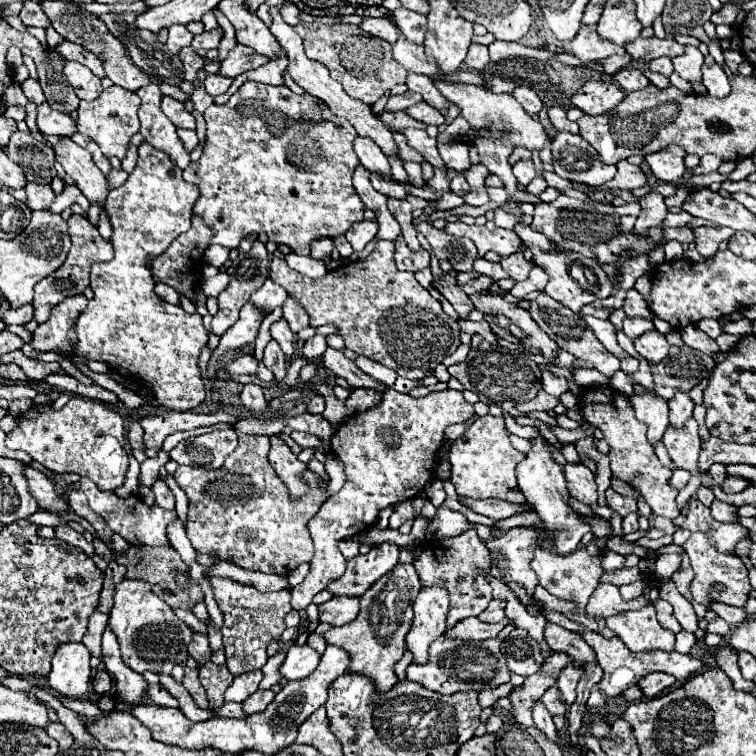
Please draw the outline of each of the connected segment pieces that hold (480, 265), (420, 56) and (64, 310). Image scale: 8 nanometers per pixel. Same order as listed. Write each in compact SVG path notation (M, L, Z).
M479 258L479 260L473 264L473 268L475 268L479 274L483 274L483 276L489 276L489 278L493 278L493 280L509 278L509 276L507 276L507 272L501 268L501 264L487 262L485 258Z
M399 32L397 42L393 44L393 56L409 72L423 74L423 76L433 80L433 68L437 68L437 62L423 52L421 44L409 42L401 32Z
M83 294L65 298L59 302L45 324L39 324L33 336L33 348L37 352L49 352L49 350L71 350L71 342L75 342L75 318L81 314L81 310L87 306L87 298Z

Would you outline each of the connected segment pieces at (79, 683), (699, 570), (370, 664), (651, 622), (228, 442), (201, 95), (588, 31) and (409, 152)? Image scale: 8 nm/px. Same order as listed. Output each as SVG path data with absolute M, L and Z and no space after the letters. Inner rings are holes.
M59 644L53 654L53 668L47 674L49 686L67 698L85 698L91 682L89 660L91 654L83 644Z
M699 532L691 534L691 538L683 544L683 550L689 554L691 566L695 572L695 578L691 582L691 594L697 602L705 606L709 606L709 602L723 602L737 608L745 606L751 592L751 584L747 578L747 568L737 554L719 552L715 548L715 542L711 542L705 534L699 534Z
M397 564L389 574L385 574L379 582L375 582L359 598L361 610L353 622L345 626L333 626L323 634L327 644L341 646L343 650L349 652L351 656L349 672L369 676L371 680L375 680L375 686L379 686L379 690L391 690L391 686L395 686L397 682L393 666L403 656L405 636L411 628L413 602L419 594L419 588L421 582L413 564Z
M645 604L635 612L609 616L607 628L613 630L631 652L675 650L675 634L657 622L653 604Z
M219 428L207 434L187 438L177 444L169 456L177 464L203 468L203 470L217 470L223 466L225 458L235 450L237 434L233 428Z
M191 92L191 102L193 102L195 110L203 114L213 104L213 98L207 92Z
M581 26L579 34L571 40L569 44L571 48L571 54L577 56L579 60L603 60L603 58L609 58L613 54L625 54L625 50L609 40L603 40L595 26Z
M393 133L394 141L398 147L398 154L404 161L412 161L421 164L424 158L416 150L413 150L401 133Z

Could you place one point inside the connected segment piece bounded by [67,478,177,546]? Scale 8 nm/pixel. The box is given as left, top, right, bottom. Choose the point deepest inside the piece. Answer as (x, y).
(132, 518)

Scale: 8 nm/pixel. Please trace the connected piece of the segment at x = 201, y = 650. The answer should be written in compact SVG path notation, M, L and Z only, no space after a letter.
M193 632L191 644L187 648L189 648L189 656L193 656L199 662L199 666L203 666L203 662L211 660L211 648L209 648L209 642L207 642L205 634Z

